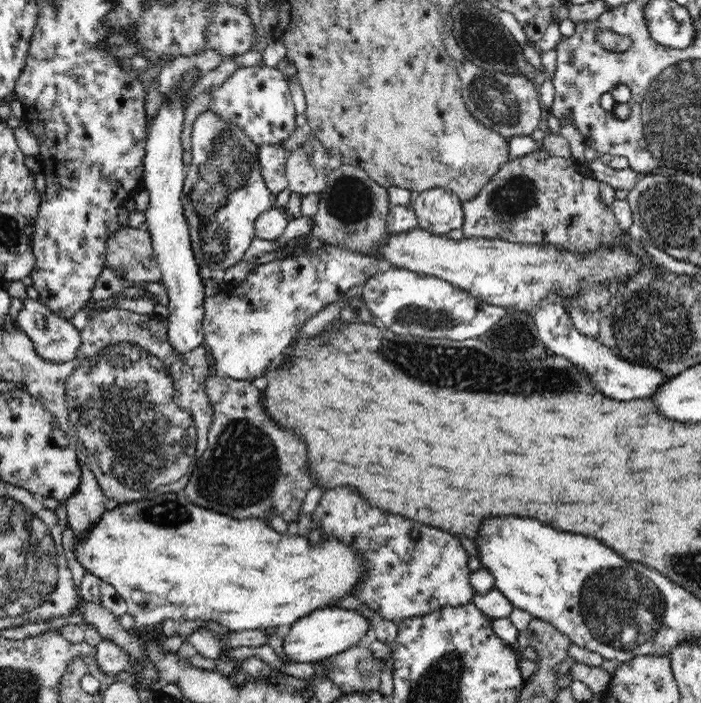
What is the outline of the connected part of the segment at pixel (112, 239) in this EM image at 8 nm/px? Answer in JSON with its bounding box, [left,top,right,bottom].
[106,226,162,283]

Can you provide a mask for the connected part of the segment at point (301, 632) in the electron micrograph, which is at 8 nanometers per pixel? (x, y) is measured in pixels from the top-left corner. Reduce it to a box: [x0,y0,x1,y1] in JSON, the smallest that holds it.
[282,607,370,664]

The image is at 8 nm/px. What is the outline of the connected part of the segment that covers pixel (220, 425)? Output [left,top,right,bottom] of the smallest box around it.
[184,370,316,525]

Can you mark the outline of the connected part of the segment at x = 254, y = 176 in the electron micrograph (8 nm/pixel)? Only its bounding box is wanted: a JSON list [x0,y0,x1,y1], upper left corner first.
[182,111,292,279]

